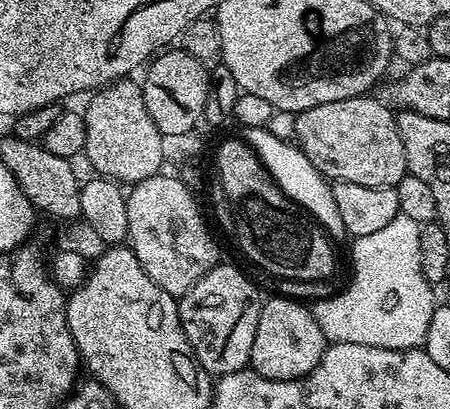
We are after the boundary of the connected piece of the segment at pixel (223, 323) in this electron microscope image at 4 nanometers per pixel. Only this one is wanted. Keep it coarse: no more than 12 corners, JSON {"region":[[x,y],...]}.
{"region":[[217,263],[179,300],[197,363],[249,366],[262,294]]}

